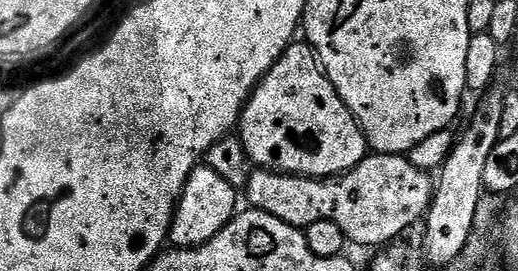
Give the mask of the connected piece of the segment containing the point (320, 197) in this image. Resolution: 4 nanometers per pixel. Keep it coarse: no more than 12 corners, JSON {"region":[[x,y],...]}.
{"region":[[373,153],[338,177],[254,168],[243,197],[305,230],[385,247],[429,212],[435,181]]}

